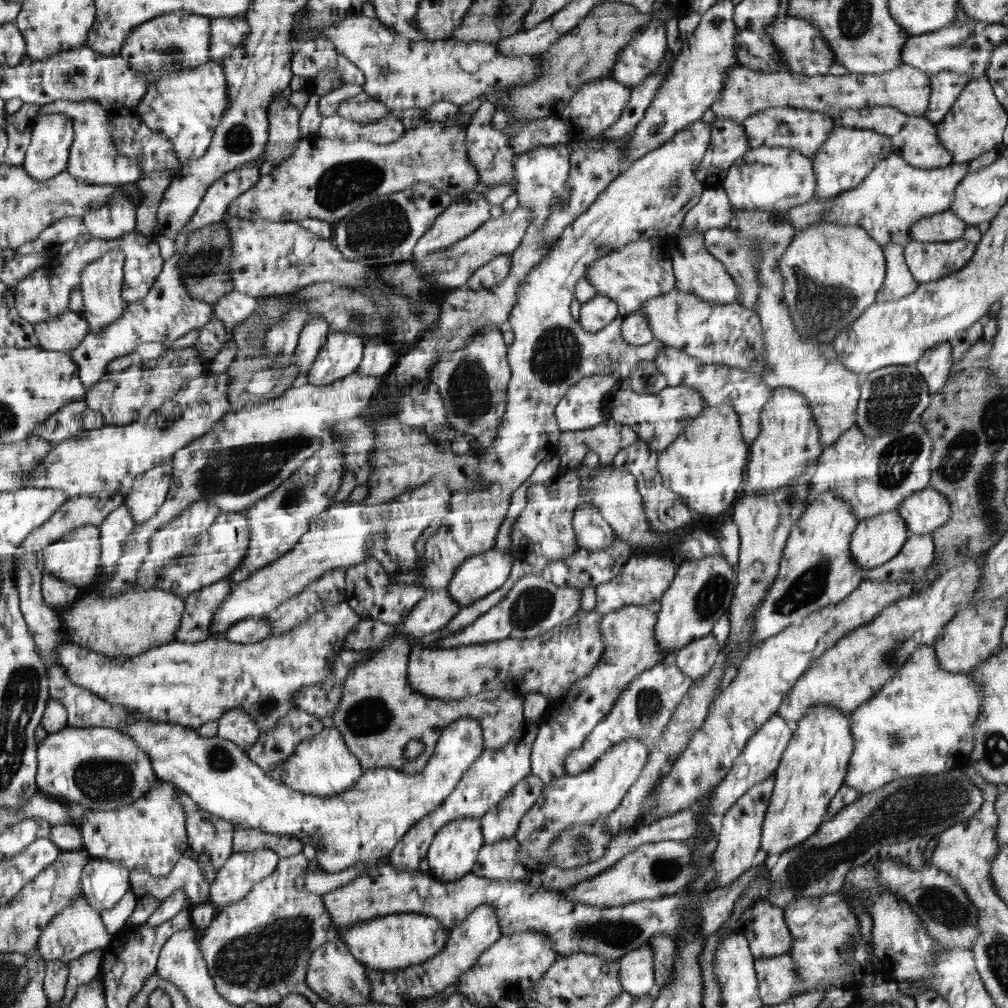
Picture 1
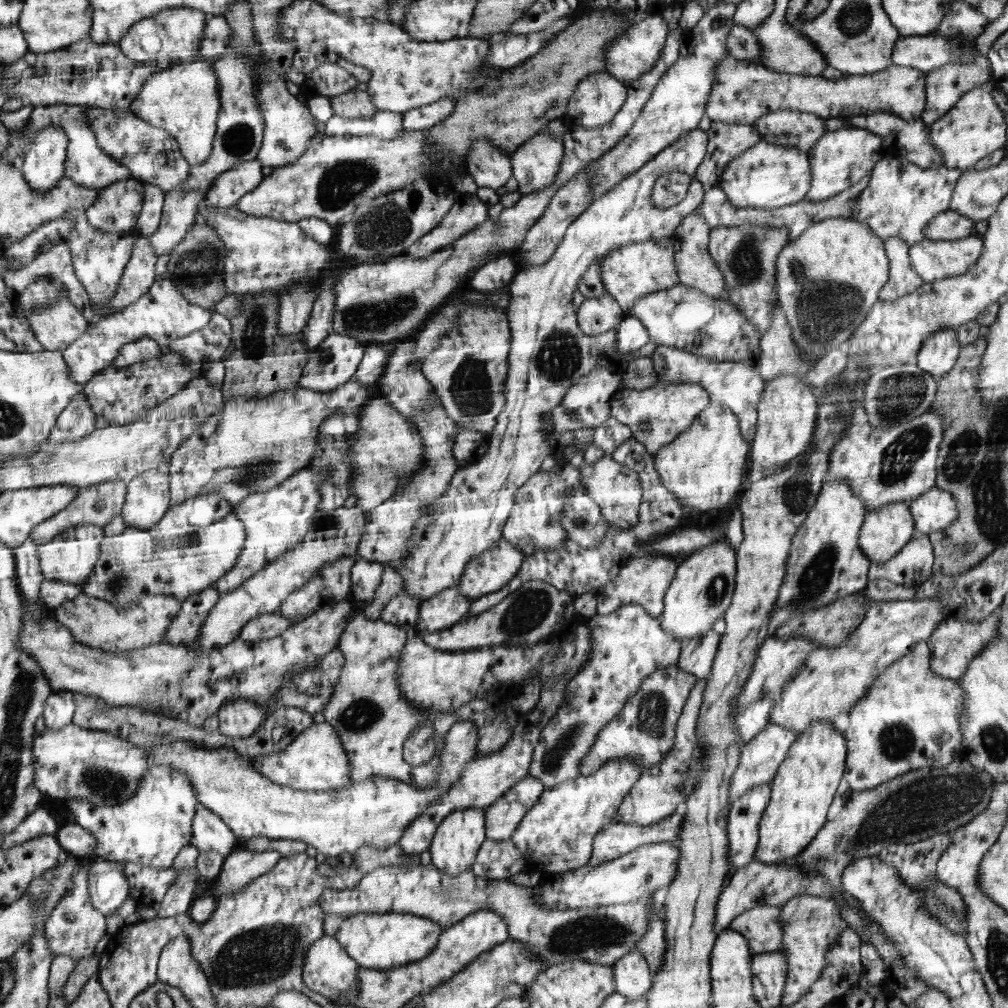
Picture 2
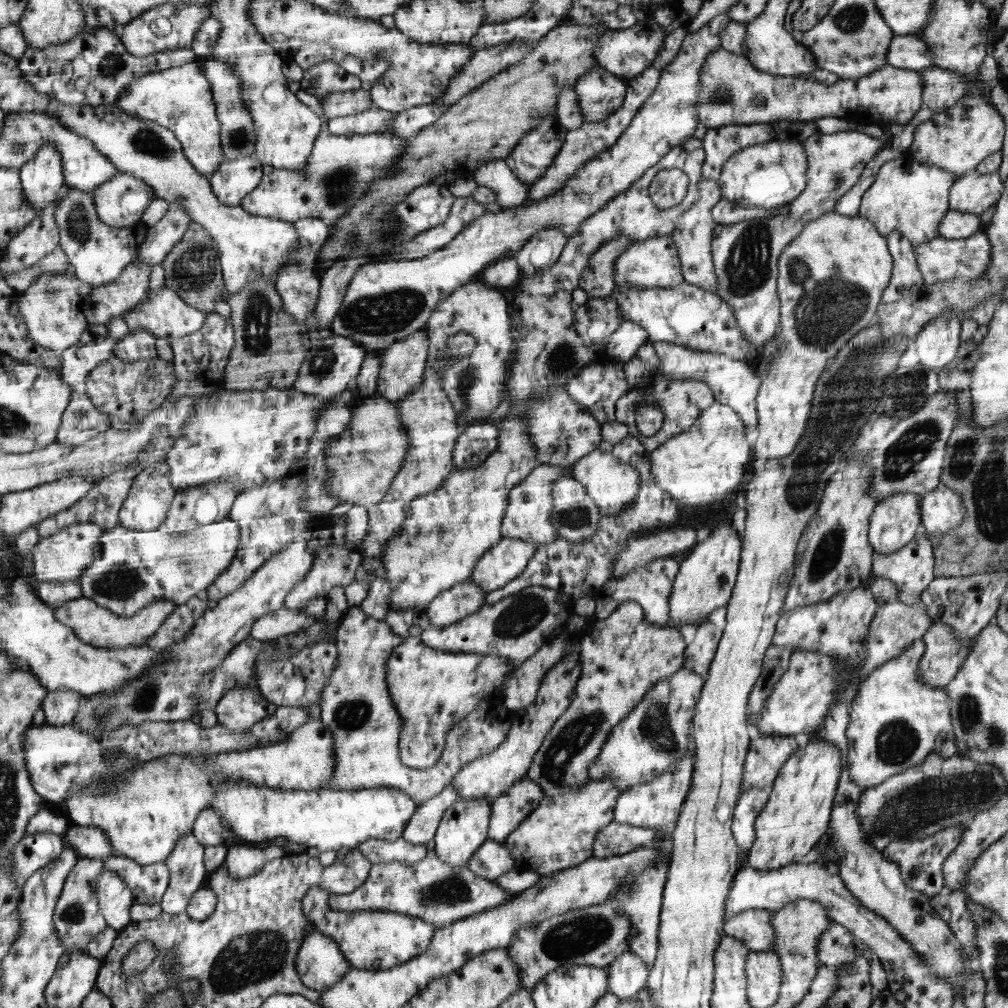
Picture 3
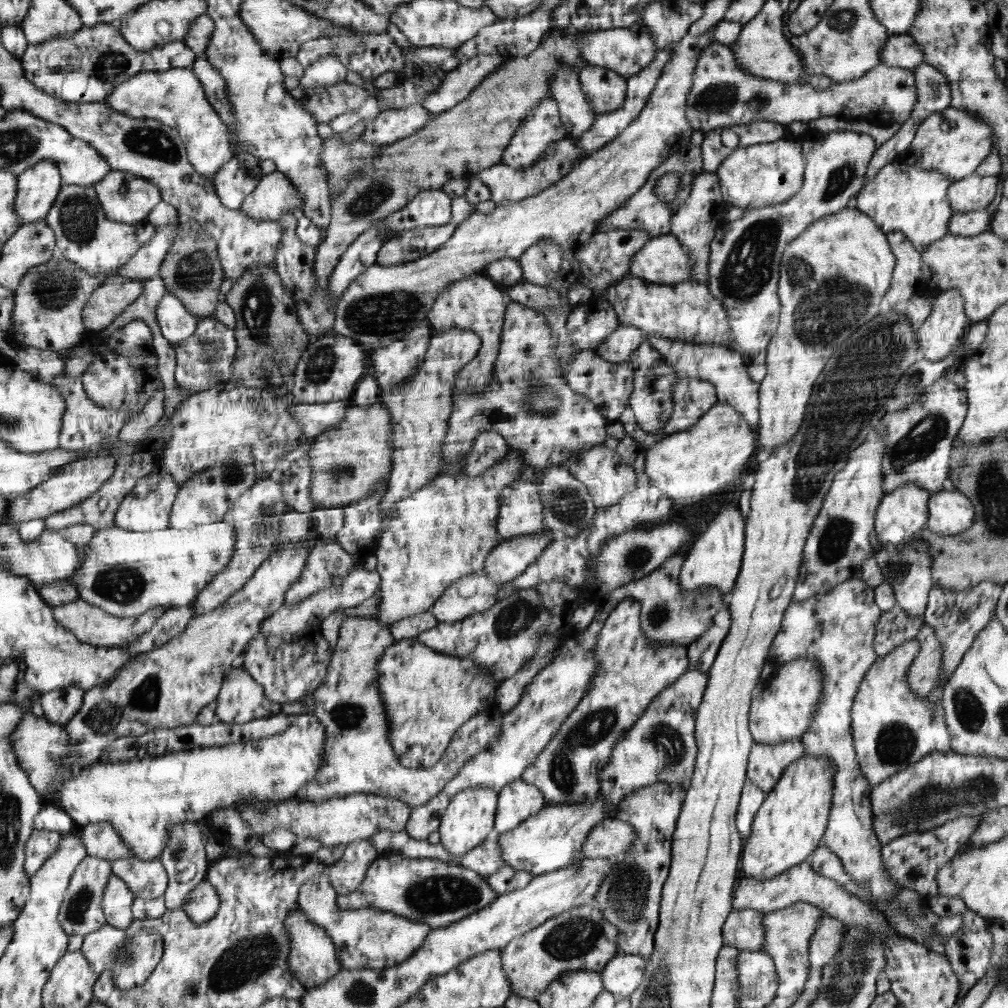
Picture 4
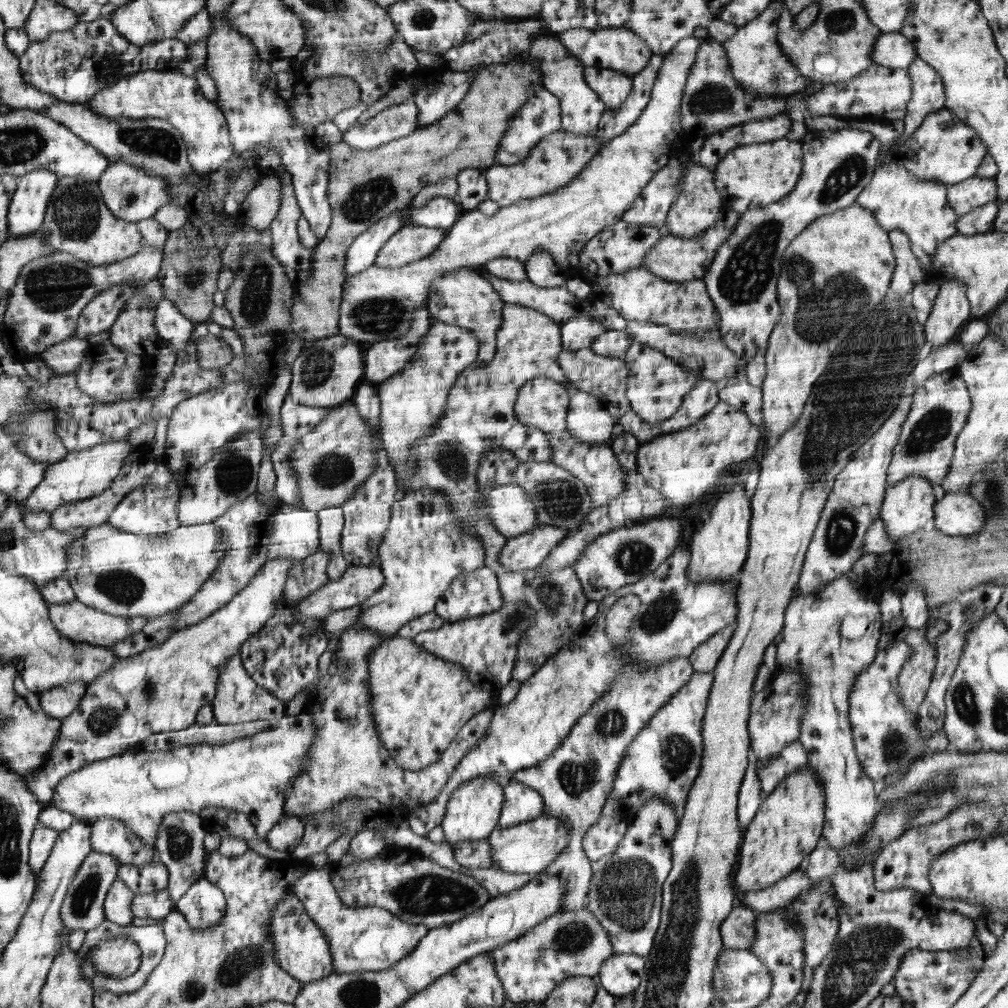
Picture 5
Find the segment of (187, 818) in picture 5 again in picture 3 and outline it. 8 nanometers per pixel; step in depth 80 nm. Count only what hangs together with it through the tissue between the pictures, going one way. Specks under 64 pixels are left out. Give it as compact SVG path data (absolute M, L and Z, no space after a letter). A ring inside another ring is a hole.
M192 832L179 838L171 856L165 861L169 868L169 885L159 902L164 913L181 914L192 895L201 887L208 872L204 867L204 846Z

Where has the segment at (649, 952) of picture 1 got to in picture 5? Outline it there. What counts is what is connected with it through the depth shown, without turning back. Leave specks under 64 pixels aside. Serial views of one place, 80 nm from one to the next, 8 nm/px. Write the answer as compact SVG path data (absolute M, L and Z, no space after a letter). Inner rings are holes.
M614 954L597 974L602 989L615 998L634 994L641 986L646 959L637 954Z

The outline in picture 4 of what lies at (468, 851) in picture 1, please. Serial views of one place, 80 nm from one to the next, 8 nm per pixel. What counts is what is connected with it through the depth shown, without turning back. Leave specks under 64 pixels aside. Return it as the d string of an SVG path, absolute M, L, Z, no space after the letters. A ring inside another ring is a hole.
M469 789L453 796L437 831L440 833L439 844L455 858L456 863L494 831L498 802L499 794L492 789Z

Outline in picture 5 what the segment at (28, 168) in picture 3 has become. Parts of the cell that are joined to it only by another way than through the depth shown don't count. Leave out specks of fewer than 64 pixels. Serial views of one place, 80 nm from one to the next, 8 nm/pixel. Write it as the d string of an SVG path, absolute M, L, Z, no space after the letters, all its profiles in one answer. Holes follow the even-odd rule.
M34 170L18 177L17 190L9 206L9 230L14 237L32 234L45 219L48 201L53 195L58 176L50 170Z

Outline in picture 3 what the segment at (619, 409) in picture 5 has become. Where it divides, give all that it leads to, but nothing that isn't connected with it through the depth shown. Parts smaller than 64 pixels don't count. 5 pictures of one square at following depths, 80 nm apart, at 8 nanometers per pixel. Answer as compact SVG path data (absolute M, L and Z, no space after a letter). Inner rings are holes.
M591 362L587 364L583 371L573 378L565 389L574 402L580 406L587 408L592 418L600 423L614 421L616 412L616 403L618 398L624 396L632 388L626 383L626 374L624 373L623 364L620 362Z

